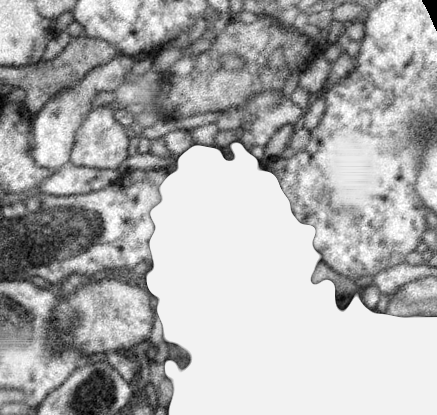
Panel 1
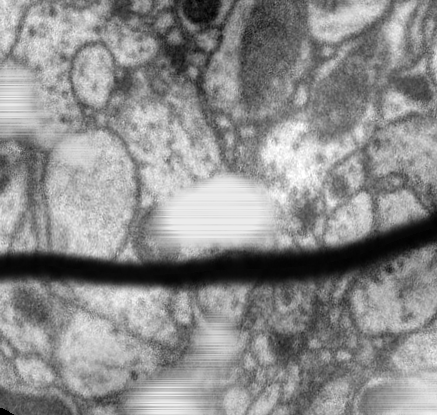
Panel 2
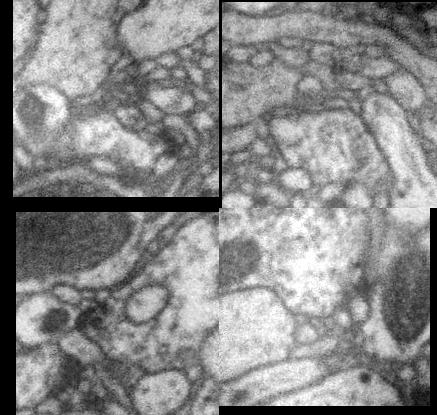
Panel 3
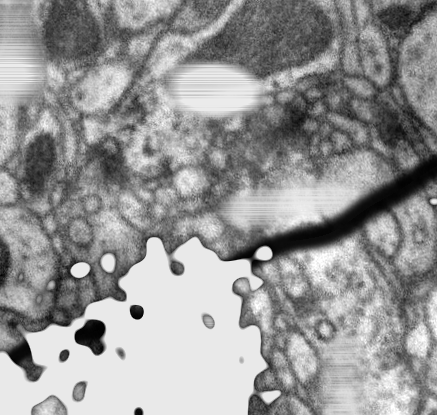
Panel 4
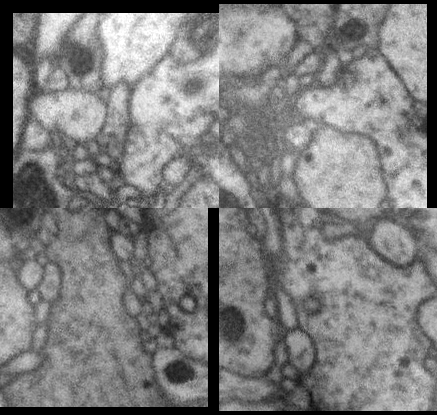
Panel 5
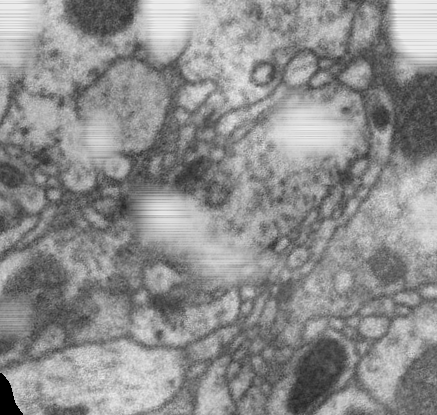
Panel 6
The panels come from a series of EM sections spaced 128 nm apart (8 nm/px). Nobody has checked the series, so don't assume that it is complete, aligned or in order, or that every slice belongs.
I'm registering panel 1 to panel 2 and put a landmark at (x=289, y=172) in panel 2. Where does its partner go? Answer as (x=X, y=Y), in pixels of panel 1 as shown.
(x=126, y=218)

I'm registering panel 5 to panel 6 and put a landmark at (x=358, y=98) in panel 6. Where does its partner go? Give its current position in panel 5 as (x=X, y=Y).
(x=248, y=377)

